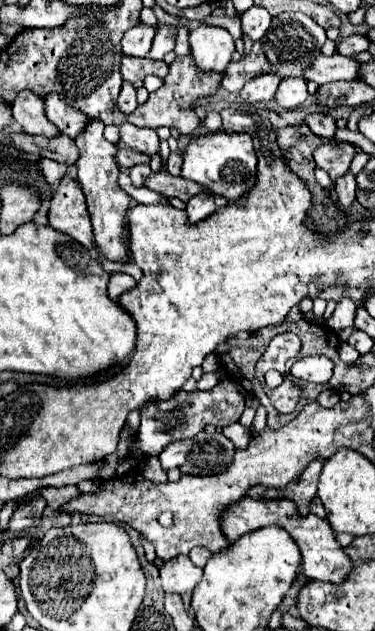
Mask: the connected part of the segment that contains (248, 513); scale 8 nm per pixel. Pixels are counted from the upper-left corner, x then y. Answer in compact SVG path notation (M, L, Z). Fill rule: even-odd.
M244 497L240 503L232 505L224 515L222 515L222 531L230 543L240 539L244 533L268 527L268 525L278 525L284 527L290 537L298 543L300 553L302 553L302 573L308 579L316 581L328 581L328 583L342 583L348 579L348 573L352 573L352 559L344 553L344 547L336 541L334 529L328 525L326 519L318 519L316 515L306 515L300 517L296 505L290 499L274 499L274 501L262 501L262 499L250 499Z

